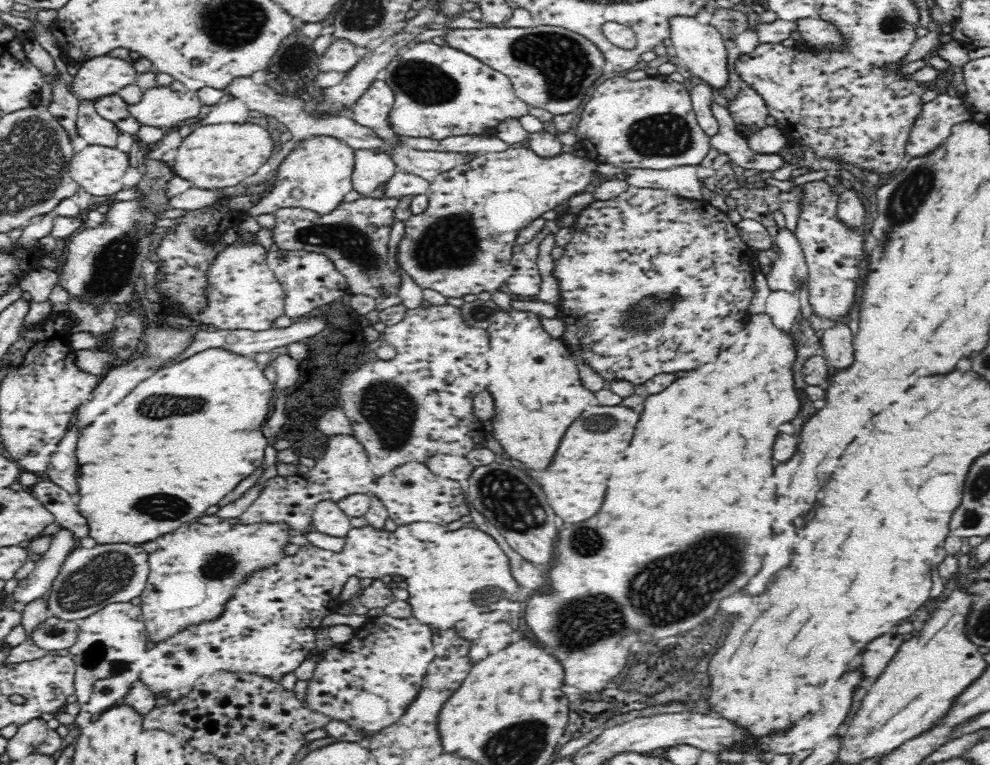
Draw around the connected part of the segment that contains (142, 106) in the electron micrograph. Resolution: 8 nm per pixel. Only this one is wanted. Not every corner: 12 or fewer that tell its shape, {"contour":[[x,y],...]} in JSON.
{"contour":[[176,80],[148,88],[128,111],[142,125],[198,116],[197,91]]}

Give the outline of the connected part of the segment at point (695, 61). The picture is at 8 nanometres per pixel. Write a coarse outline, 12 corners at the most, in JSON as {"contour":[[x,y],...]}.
{"contour":[[671,16],[676,62],[719,89],[729,81],[723,36]]}

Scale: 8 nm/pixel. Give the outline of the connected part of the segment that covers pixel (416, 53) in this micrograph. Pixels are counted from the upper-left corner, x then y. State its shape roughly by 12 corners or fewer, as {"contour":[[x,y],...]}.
{"contour":[[413,43],[377,74],[399,136],[489,134],[530,109],[451,46]]}

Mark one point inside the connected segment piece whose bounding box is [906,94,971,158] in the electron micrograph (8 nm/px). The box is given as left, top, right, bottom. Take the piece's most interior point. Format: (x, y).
(932, 126)

